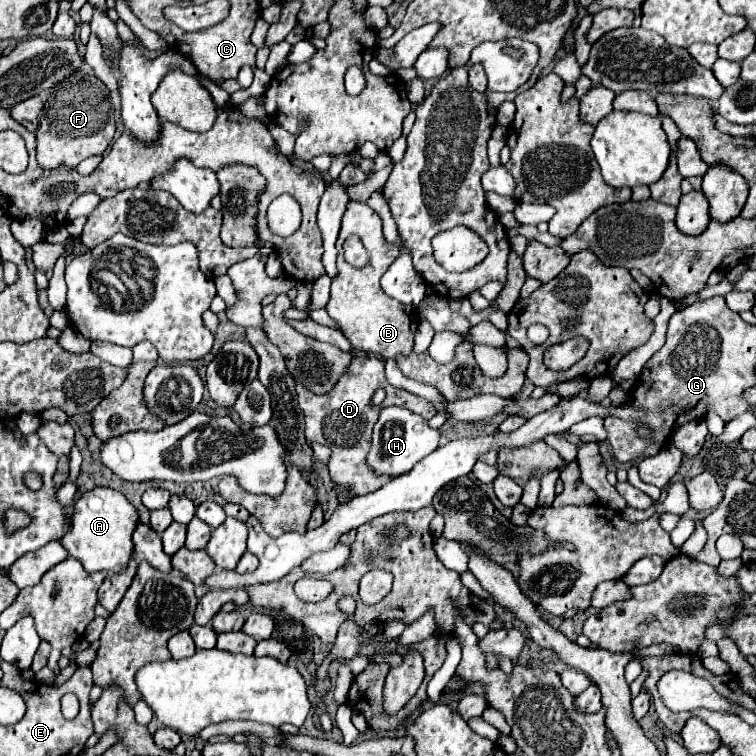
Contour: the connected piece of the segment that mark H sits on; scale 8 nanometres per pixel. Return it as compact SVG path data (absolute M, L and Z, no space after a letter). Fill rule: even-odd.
M397 405L381 407L379 421L375 423L375 429L373 429L373 445L371 445L371 455L367 463L377 473L399 477L411 471L415 463L419 463L431 451L435 451L439 447L439 437L441 437L441 431L431 429L429 423L421 415L415 415L409 409L403 409Z

